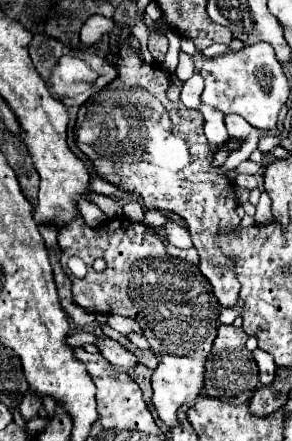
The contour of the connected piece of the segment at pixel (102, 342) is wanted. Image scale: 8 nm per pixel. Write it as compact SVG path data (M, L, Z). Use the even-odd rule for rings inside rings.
M99 337L95 341L95 347L99 349L99 353L111 363L111 365L117 365L117 367L123 367L123 369L135 369L137 365L137 357L127 351L123 345L119 345L117 341L113 339L107 339L107 337Z

